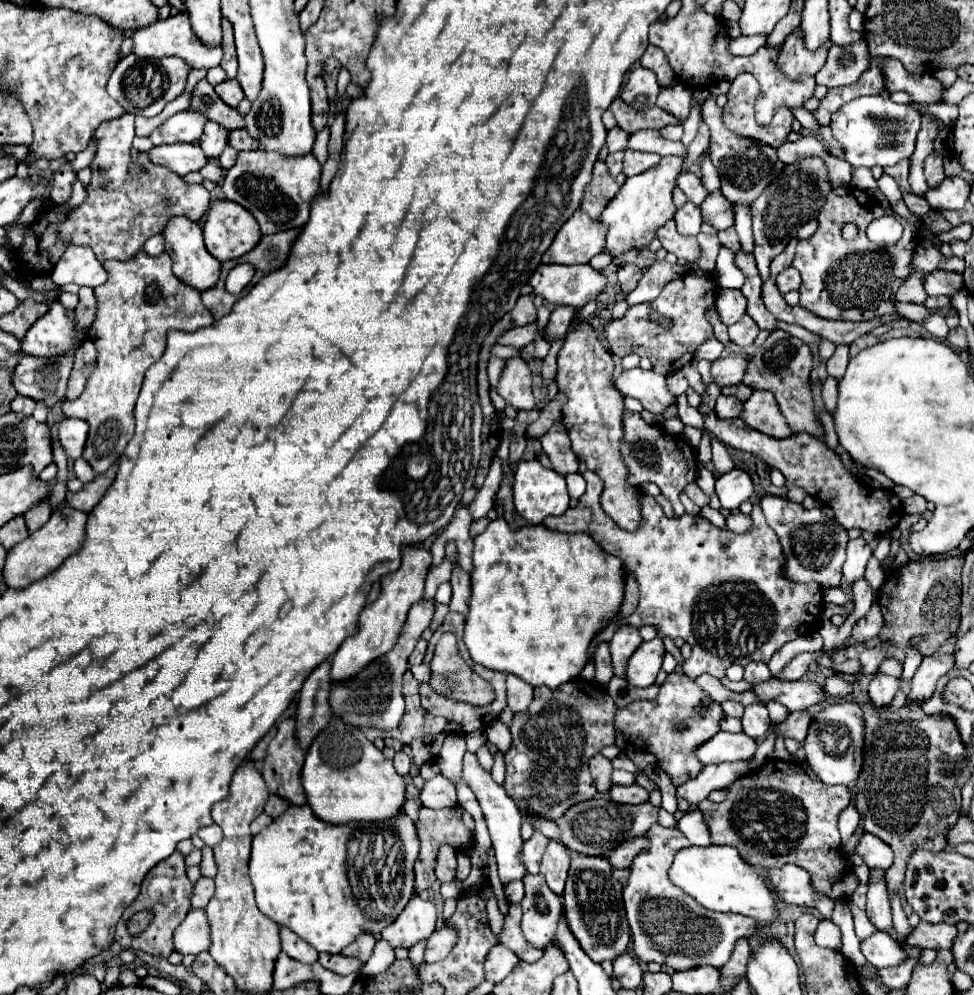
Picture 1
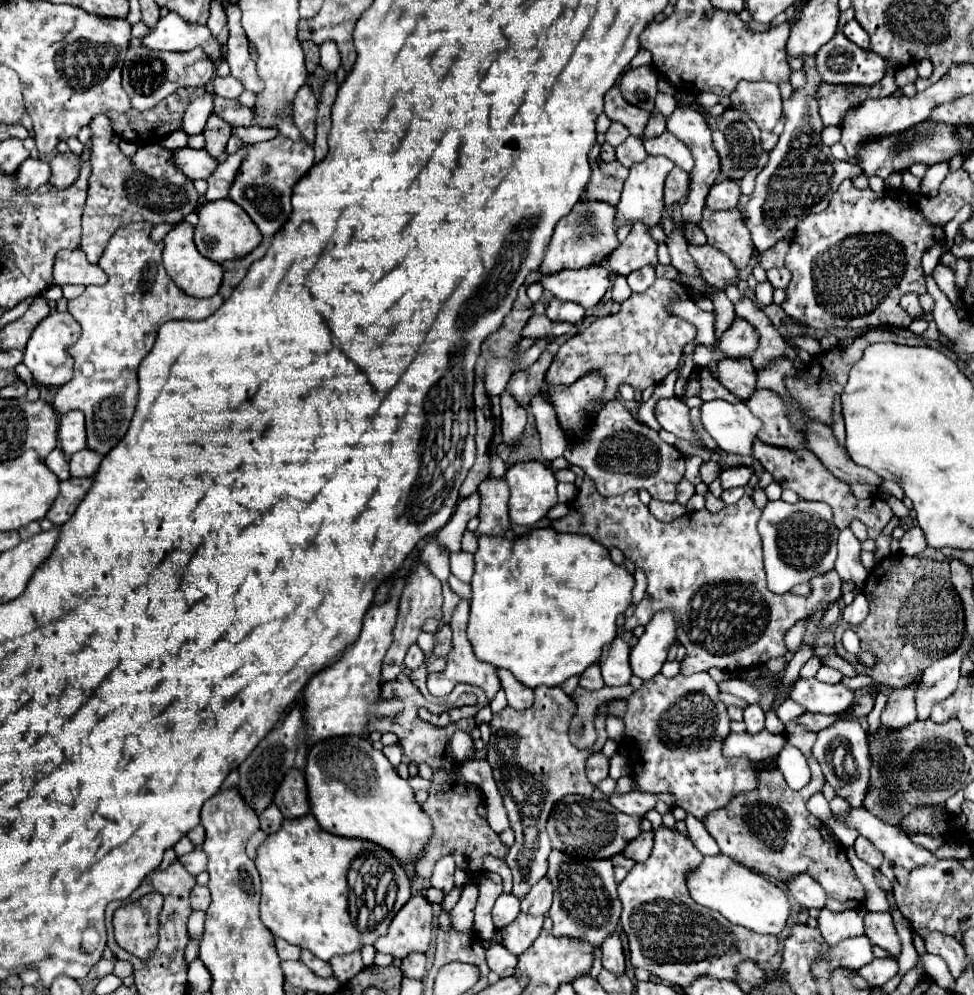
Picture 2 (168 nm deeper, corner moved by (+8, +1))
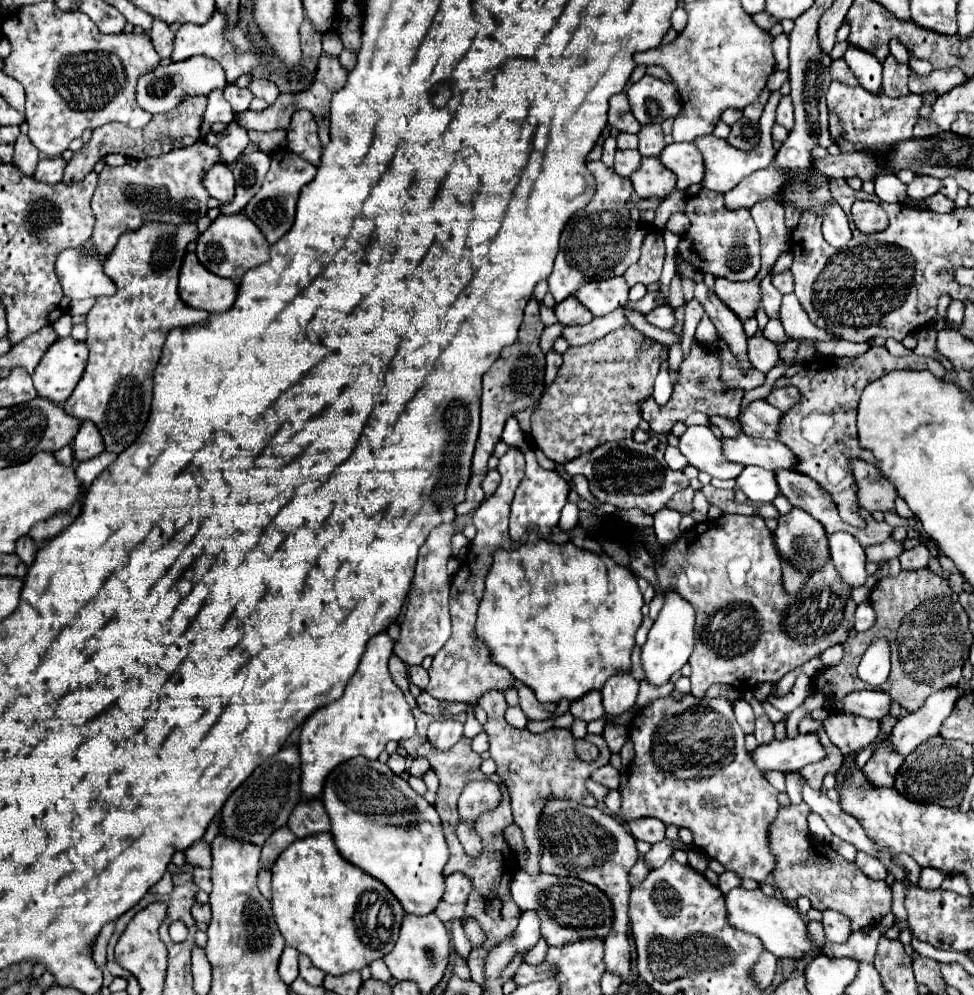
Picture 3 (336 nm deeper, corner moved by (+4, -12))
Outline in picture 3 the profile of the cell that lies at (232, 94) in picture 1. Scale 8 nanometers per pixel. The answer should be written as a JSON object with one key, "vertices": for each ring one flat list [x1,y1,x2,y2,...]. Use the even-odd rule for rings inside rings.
{"vertices":[[234,84,224,88,224,96,226,96,226,100,232,104,232,108,234,108,236,114,246,112,248,106,250,106,250,102,252,102,252,98,254,98,254,94,252,94,248,88,238,88,238,86,234,86]]}

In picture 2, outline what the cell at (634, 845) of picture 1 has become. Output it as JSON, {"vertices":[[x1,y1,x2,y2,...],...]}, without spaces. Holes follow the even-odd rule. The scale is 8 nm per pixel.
{"vertices":[[642,831,636,839,632,839,632,843,628,843,628,847,622,851,624,857,632,859,632,861,644,861,648,859,650,851,652,851,652,831]]}

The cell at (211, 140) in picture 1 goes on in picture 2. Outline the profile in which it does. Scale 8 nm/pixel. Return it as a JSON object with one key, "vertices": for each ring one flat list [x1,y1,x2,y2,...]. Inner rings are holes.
{"vertices":[[210,115,206,127,204,127,204,137,206,137,206,151,216,159,218,155,224,153,226,141,230,139,230,125,222,121,218,115]]}

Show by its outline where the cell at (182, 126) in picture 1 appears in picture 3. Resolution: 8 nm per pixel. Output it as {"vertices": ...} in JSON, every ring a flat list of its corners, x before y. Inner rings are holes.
{"vertices":[[212,90,208,94,208,108,206,108,206,114,204,114,204,120,214,124,214,122,224,122,224,124,230,124,234,120,234,112,232,112,232,106,228,104,228,100,224,100,224,94,222,90]]}

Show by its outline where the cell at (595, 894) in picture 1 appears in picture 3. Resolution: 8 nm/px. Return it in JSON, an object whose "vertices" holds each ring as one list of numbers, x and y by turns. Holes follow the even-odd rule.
{"vertices":[[519,870,510,884,510,893,522,912,536,910,540,916,540,934,548,946,564,946,582,938,606,938,612,928,612,904,604,892,578,878,556,878,550,874,528,876]]}

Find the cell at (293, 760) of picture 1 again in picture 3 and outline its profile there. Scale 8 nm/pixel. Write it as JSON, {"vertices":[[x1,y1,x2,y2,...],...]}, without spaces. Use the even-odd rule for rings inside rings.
{"vertices":[[320,798,302,802,294,808,292,816,286,824,298,838,312,836,316,832,330,832,330,820,324,812,324,804,320,804]]}

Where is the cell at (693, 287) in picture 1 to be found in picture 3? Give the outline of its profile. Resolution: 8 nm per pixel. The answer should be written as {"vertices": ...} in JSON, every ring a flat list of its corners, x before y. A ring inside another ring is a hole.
{"vertices":[[632,326,614,330,584,346,570,346,564,352,556,380,546,388,532,412,532,438,558,464,592,452,600,444,632,438,640,424,638,402,652,394,658,370,660,344,642,336]]}

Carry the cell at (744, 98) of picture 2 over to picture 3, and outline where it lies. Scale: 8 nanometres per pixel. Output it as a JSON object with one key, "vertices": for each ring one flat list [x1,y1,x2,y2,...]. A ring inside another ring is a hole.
{"vertices":[[782,96,778,110,776,110,776,122,780,126,784,126,788,132,792,130,794,124,794,108,792,108,792,98,790,96]]}

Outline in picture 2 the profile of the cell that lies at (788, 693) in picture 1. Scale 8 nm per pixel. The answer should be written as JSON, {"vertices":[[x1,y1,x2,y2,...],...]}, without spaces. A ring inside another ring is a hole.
{"vertices":[[798,679,790,689,790,699,802,705,810,713,824,713,824,715,836,715,850,707,852,703,852,691,838,685,820,683,818,679]]}

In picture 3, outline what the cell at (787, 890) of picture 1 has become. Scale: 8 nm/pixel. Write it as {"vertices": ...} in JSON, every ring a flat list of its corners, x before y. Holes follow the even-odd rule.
{"vertices":[[826,910,824,918,826,918,826,938,834,944,846,944,852,934,848,916,844,916,836,910]]}

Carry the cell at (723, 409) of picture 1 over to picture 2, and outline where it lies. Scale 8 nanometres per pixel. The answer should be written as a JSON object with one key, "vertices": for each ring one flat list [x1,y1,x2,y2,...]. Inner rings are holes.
{"vertices":[[722,399,706,401,702,403,702,423,720,449,736,455,752,453,760,419,744,403,728,403]]}

